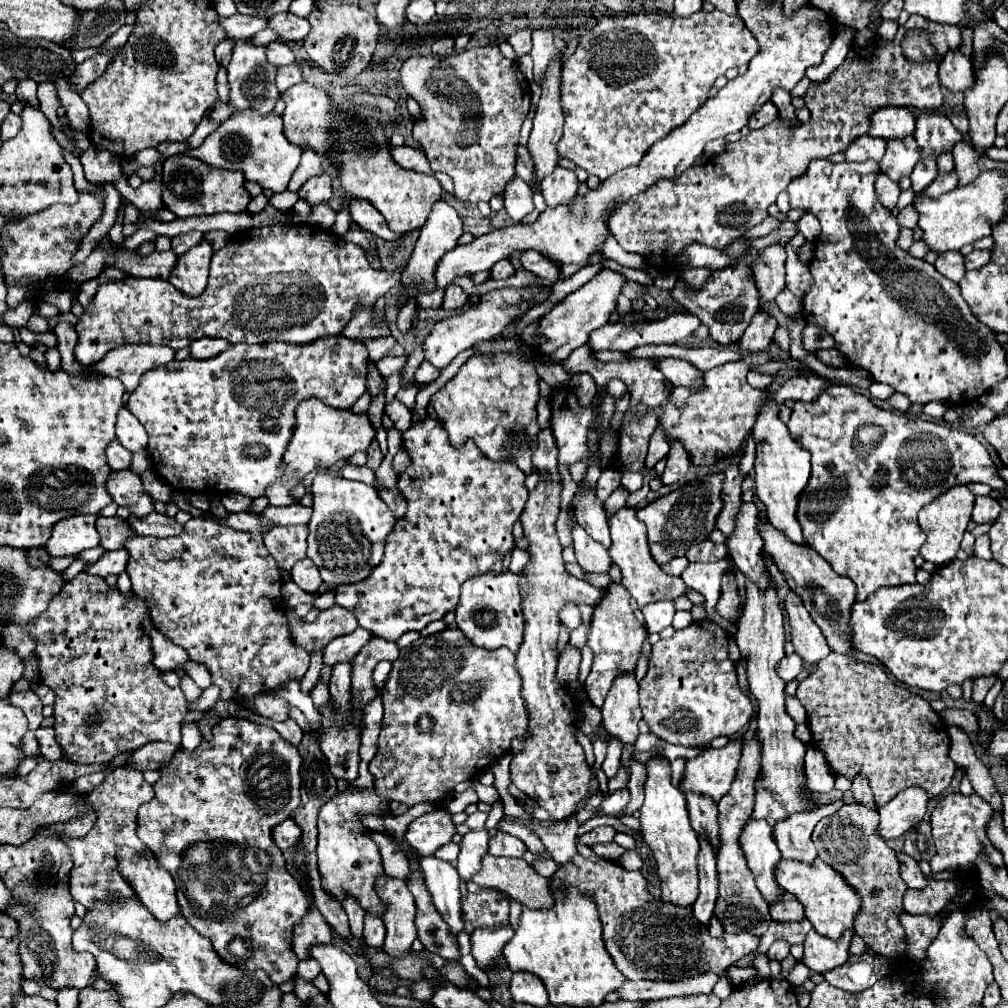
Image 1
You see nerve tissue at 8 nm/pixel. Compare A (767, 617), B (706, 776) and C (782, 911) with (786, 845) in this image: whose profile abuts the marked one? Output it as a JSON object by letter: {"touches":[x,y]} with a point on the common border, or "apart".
{"A":{"touches":[792,813]},"B":"apart","C":"apart"}

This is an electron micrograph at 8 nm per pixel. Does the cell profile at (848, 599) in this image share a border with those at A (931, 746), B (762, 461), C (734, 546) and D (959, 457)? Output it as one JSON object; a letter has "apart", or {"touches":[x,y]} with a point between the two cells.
{"A":{"touches":[841,652]},"B":{"touches":[784,533]},"C":{"touches":[760,535]},"D":{"touches":[834,570]}}

